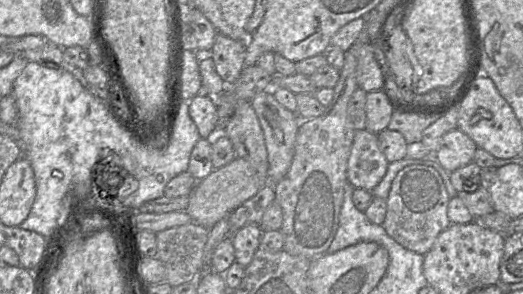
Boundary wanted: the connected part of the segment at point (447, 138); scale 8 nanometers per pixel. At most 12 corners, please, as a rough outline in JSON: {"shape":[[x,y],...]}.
{"shape":[[458,128],[441,139],[435,159],[447,172],[473,162],[475,142]]}

